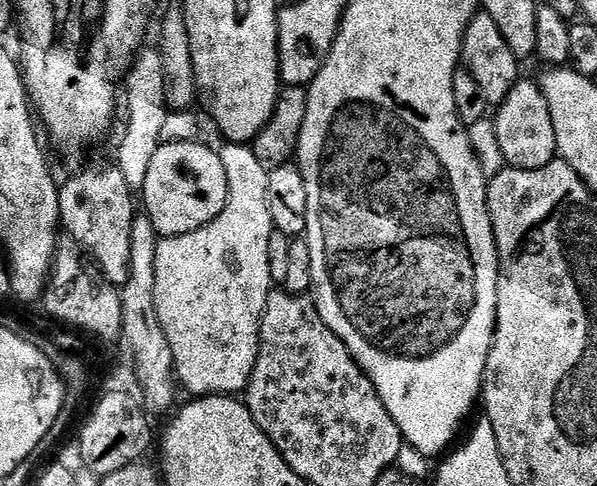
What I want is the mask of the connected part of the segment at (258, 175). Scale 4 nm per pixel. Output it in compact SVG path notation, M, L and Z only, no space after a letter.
M228 143L225 149L219 150L222 159L222 167L226 167L226 183L228 184L228 198L226 207L210 223L206 223L197 229L185 231L177 237L160 237L156 242L156 259L154 261L154 308L158 311L158 323L162 323L162 331L166 331L166 339L170 342L170 351L174 351L174 363L176 364L176 376L179 384L193 398L210 397L213 395L240 395L247 390L248 380L254 371L254 363L258 359L260 350L260 324L264 318L264 312L268 306L268 295L274 288L274 282L270 275L270 235L274 232L274 226L268 206L268 174L269 166L258 163L258 155L254 155L251 144Z

